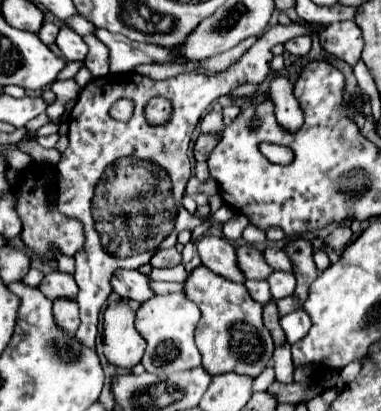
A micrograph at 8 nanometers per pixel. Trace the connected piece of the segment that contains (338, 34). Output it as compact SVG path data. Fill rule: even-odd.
M350 20L350 22L330 24L318 32L318 38L320 38L320 46L328 54L338 56L350 66L354 66L360 60L364 40L362 40L362 32L358 30L356 22Z

